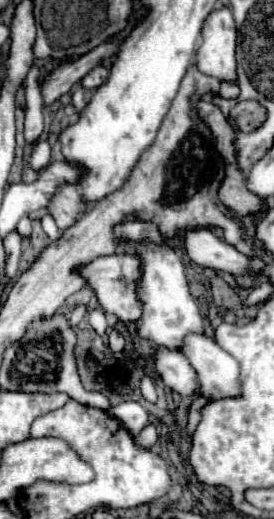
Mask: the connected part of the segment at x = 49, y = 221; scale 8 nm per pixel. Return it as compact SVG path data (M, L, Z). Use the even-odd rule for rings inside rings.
M49 214L41 216L41 226L43 226L45 234L51 236L51 240L57 240L57 238L59 238L59 228L55 226L55 220L53 220Z

